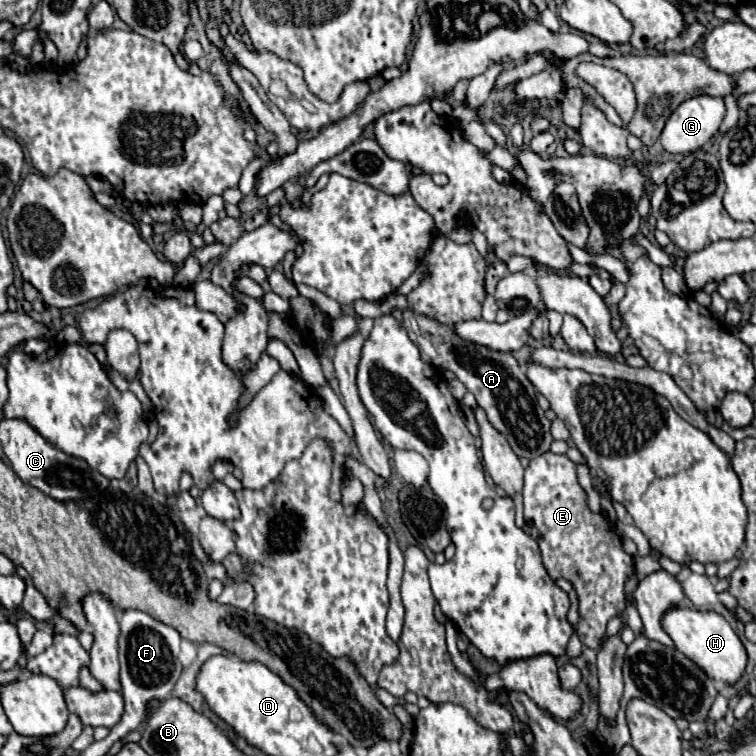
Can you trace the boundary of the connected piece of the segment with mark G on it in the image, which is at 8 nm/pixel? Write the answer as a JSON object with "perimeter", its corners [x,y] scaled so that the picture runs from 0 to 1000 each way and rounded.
{"perimeter":[[[921,127],[913,130],[907,135],[902,135],[892,151],[884,156],[878,175],[873,180],[873,188],[878,193],[878,198],[889,201],[889,204],[915,204],[929,198],[931,190],[937,190],[942,185],[942,180],[950,177],[950,169],[958,159],[960,143],[958,143],[958,132],[955,130],[942,130],[942,127]]]}

